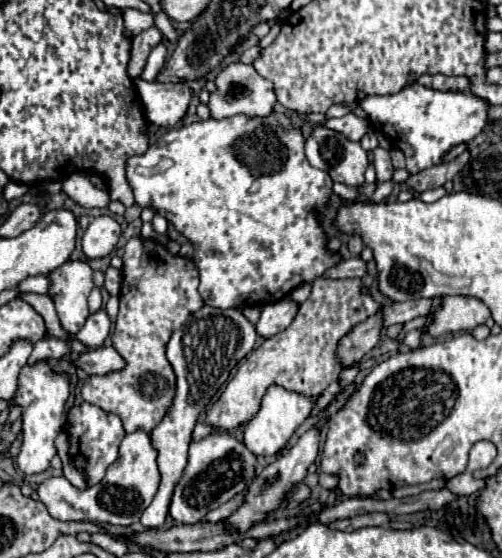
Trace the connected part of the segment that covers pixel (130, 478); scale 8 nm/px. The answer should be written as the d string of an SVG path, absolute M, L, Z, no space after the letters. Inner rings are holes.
M132 432L126 434L120 444L118 460L106 470L102 482L78 490L64 476L48 478L38 486L38 498L46 506L52 518L56 520L78 520L78 522L110 522L120 526L130 526L140 522L144 508L154 500L160 486L160 470L156 464L158 452L152 446L152 438L148 432Z

